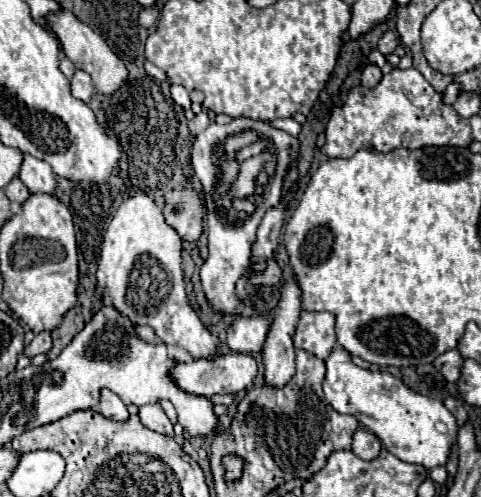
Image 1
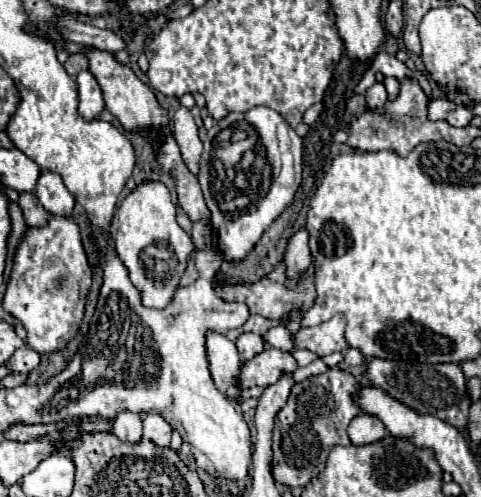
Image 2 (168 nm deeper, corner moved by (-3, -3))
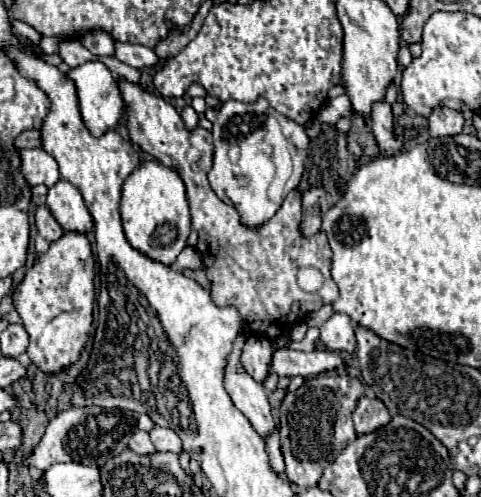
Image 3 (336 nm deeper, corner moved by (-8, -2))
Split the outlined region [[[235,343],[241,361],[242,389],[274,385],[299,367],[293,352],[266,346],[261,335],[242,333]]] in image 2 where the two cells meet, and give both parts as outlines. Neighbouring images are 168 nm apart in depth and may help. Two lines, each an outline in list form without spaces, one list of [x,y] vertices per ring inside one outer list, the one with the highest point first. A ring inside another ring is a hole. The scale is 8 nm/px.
[[[242,333],[235,341],[241,364],[247,364],[266,347],[265,340],[255,333]]]
[[[266,346],[247,364],[241,364],[242,389],[274,385],[283,376],[290,376],[299,367],[293,352]]]

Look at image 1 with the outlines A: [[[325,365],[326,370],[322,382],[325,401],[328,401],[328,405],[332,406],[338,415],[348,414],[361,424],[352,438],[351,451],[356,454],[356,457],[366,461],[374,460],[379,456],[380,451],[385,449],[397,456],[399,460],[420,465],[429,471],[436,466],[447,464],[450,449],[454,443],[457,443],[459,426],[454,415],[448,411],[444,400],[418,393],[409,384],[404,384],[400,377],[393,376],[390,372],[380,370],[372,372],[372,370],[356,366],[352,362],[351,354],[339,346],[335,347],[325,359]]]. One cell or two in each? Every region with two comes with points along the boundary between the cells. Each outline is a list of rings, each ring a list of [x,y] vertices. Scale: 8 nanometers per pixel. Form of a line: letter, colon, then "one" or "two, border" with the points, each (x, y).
A: two, border (361, 427), (370, 430), (380, 441), (383, 448)

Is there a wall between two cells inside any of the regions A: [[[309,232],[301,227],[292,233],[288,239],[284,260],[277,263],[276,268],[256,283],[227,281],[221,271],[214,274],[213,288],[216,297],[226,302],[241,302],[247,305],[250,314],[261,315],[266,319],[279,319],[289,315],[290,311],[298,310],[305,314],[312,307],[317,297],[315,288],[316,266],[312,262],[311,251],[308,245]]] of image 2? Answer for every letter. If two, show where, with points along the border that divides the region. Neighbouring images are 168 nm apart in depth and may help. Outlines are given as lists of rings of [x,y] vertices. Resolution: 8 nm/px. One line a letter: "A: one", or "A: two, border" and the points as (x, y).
A: two, border (284, 260), (285, 283), (288, 286), (296, 283), (298, 276), (311, 261)

